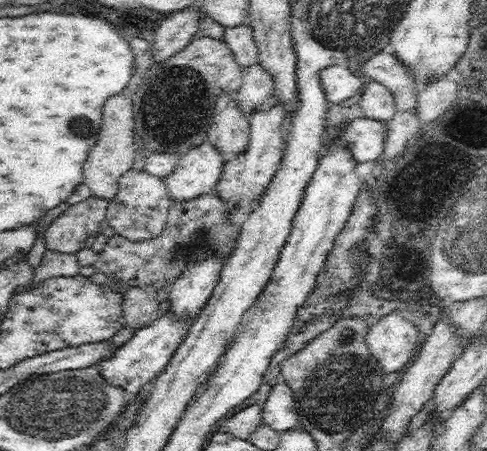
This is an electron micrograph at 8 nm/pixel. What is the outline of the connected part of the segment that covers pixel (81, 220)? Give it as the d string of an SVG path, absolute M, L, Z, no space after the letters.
M92 195L69 206L46 229L46 249L75 254L87 247L92 237L101 231L101 221L106 219L109 202Z

